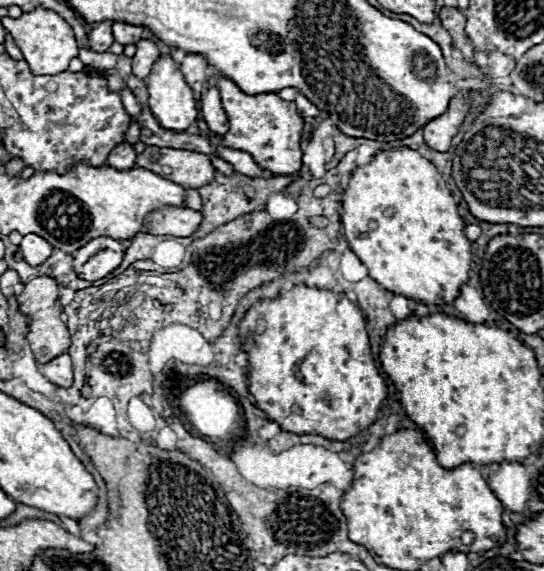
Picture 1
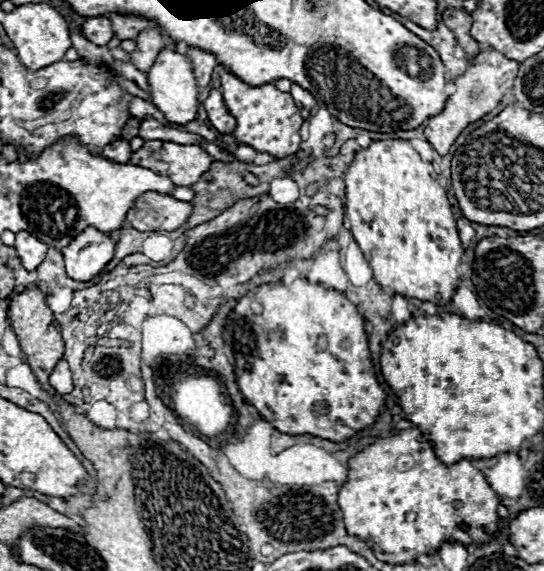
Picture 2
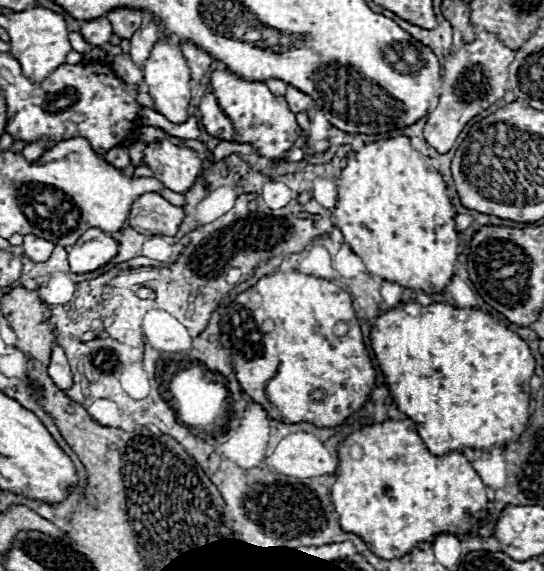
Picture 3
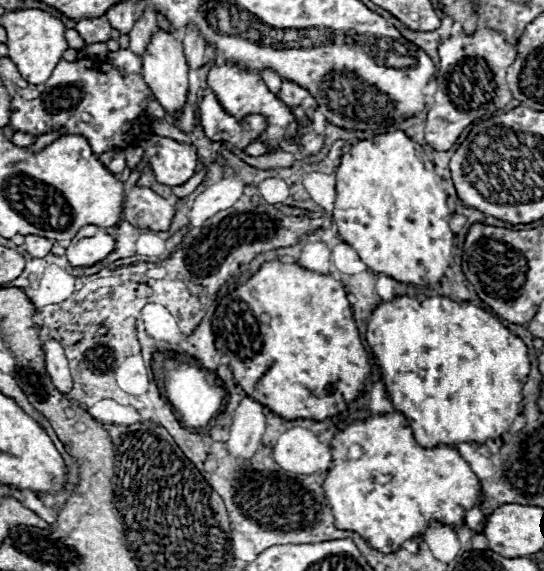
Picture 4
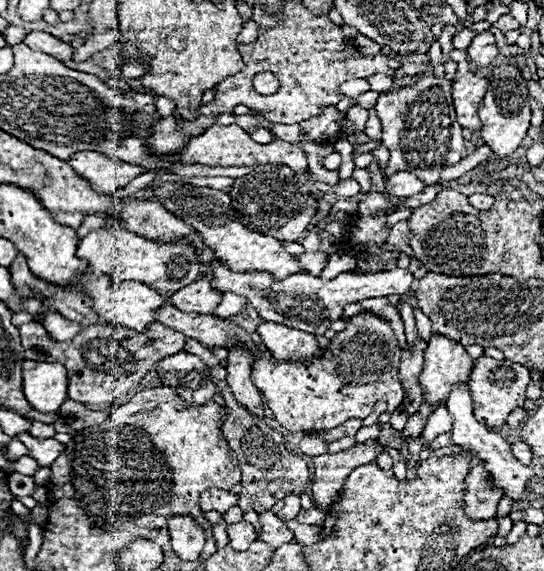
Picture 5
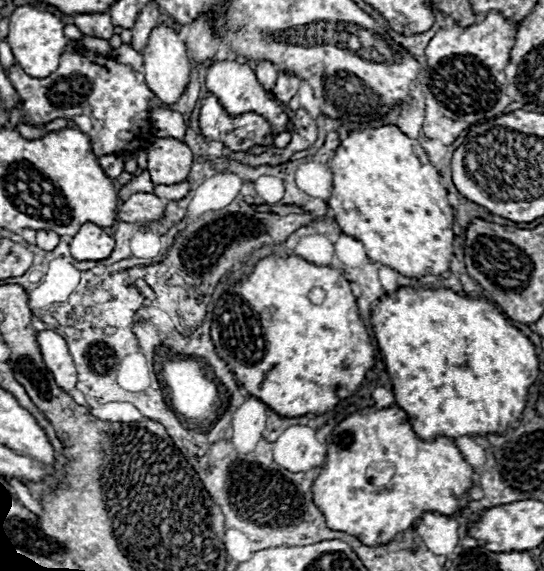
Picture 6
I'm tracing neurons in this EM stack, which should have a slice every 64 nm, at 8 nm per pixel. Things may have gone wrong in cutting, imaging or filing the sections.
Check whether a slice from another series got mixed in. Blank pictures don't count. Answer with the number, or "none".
5

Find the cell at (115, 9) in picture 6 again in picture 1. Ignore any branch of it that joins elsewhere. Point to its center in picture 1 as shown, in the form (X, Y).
(124, 34)

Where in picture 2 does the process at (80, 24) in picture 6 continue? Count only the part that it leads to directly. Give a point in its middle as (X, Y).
(97, 31)

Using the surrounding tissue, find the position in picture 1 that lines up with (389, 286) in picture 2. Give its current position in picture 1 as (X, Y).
(383, 280)

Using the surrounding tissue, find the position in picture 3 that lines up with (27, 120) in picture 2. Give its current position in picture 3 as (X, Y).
(34, 127)

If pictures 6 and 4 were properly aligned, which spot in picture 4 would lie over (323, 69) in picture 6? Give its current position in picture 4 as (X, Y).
(327, 72)

